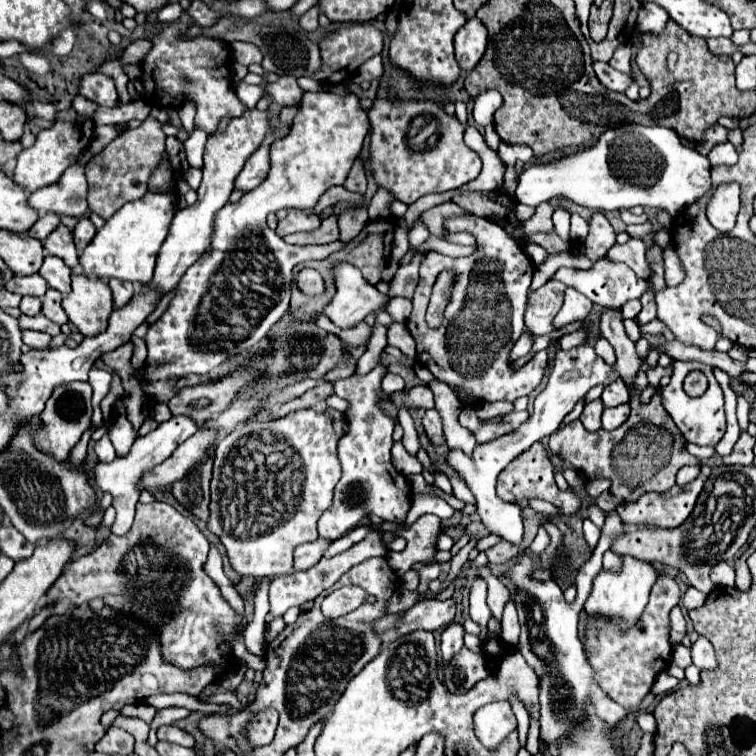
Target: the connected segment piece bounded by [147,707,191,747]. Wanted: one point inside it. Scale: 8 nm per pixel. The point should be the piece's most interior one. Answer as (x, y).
(167, 716)

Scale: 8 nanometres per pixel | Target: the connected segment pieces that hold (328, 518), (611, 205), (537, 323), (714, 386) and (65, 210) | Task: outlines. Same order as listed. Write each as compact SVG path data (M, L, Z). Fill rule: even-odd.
M378 363L368 375L346 377L334 381L334 393L350 403L346 411L346 421L350 425L348 433L338 441L338 457L342 463L342 477L334 489L332 507L326 509L318 521L318 533L330 541L340 539L350 529L362 525L370 515L376 515L384 521L404 523L410 509L410 486L406 477L397 472L394 479L394 467L390 461L392 447L392 429L394 421L378 409L378 395L382 393L380 381L386 369Z
M632 123L608 129L594 147L582 153L546 165L530 165L518 177L516 199L518 203L538 207L552 197L566 197L592 211L620 211L642 205L668 211L676 219L680 211L696 203L710 187L708 157L684 145L672 129Z
M548 281L546 285L542 285L540 289L532 291L528 295L528 309L526 309L526 329L532 335L548 335L554 331L554 317L562 307L562 299L564 299L564 283L558 281Z
M676 361L674 363L674 371L672 371L672 379L666 387L662 387L662 405L664 409L670 413L670 417L674 419L674 423L678 425L678 429L682 431L684 439L688 443L696 443L696 445L712 445L716 447L716 443L722 439L724 429L726 429L726 415L724 415L724 393L720 383L714 379L712 367L704 365L704 363L684 363L684 361ZM692 369L702 369L704 375L708 375L708 389L704 395L700 397L688 397L682 391L682 381L684 377L692 371Z
M72 165L64 171L64 177L56 185L48 185L28 195L28 205L36 209L40 215L56 213L56 215L72 215L82 217L88 209L86 205L86 177L82 165Z

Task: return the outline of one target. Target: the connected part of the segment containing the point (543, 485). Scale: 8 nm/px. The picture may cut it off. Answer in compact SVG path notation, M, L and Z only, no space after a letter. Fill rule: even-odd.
M538 441L536 445L532 445L524 453L520 453L520 457L516 457L516 461L510 461L502 469L502 473L498 477L496 491L498 491L498 497L502 501L510 501L510 503L512 501L522 501L522 499L544 499L544 501L550 501L552 505L556 505L566 515L572 515L580 507L580 499L574 493L562 493L556 487L552 463L550 463L550 455L544 449L542 441Z

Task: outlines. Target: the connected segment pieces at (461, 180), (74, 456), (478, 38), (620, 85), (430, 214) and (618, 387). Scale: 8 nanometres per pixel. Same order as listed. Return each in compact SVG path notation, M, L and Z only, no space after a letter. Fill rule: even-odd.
M376 99L376 107L370 109L368 117L372 123L370 171L377 185L392 191L398 201L410 205L422 195L458 189L478 177L480 157L464 143L464 125L448 117L436 103Z
M87 429L80 438L80 441L71 450L70 455L72 463L74 463L74 465L81 465L86 458L87 447L89 441L91 440L90 436L93 434L94 431L94 429Z
M476 17L466 21L466 25L456 33L454 37L454 49L456 49L456 61L462 71L472 71L480 59L484 57L488 45L488 31Z
M594 63L593 64L594 73L598 77L598 81L610 89L610 91L618 91L618 93L624 93L626 87L630 85L630 77L612 69L608 63Z
M448 201L444 205L438 205L438 207L432 207L430 211L424 211L422 215L422 221L428 225L430 233L432 235L446 235L446 229L444 229L444 221L452 219L452 217L460 217L460 215L466 215L470 217L472 213L460 209L456 203Z
M614 379L612 383L608 383L604 387L604 393L602 393L602 401L604 401L604 407L616 407L616 405L622 405L622 403L628 403L630 399L630 393L628 393L628 387L624 385L624 381Z

